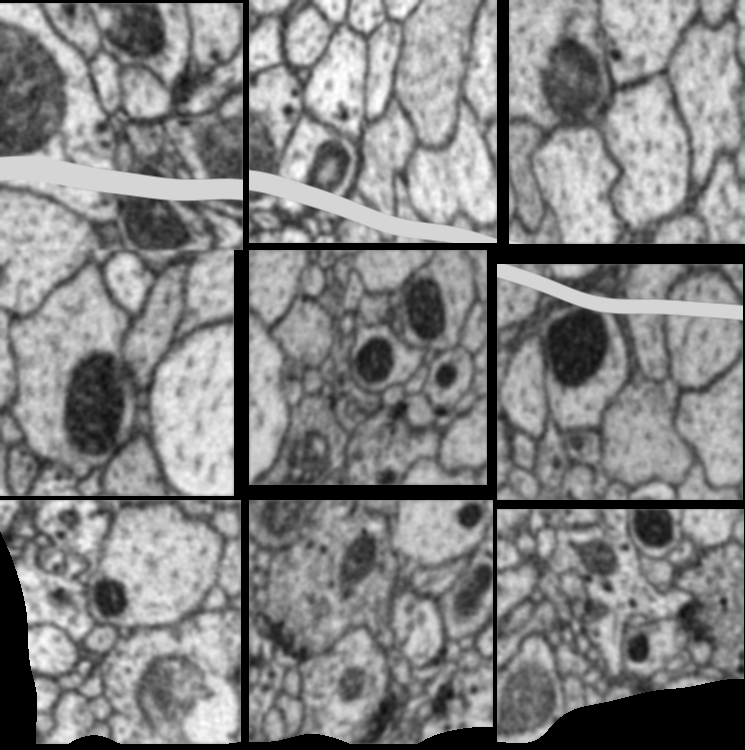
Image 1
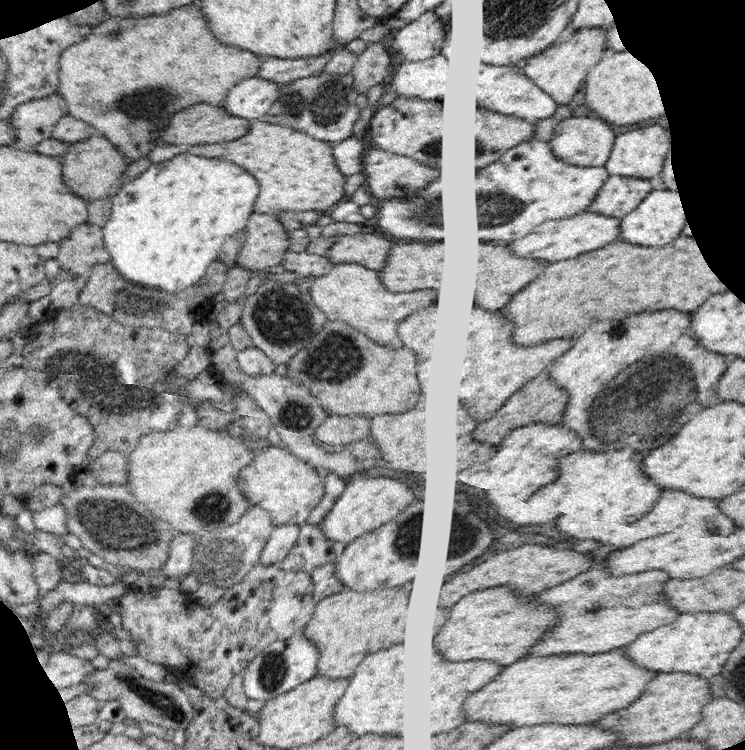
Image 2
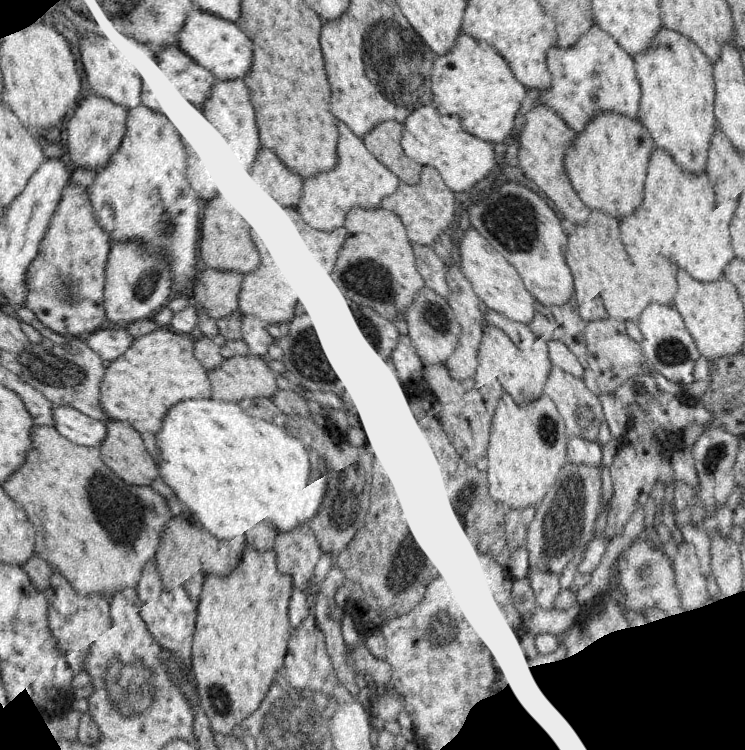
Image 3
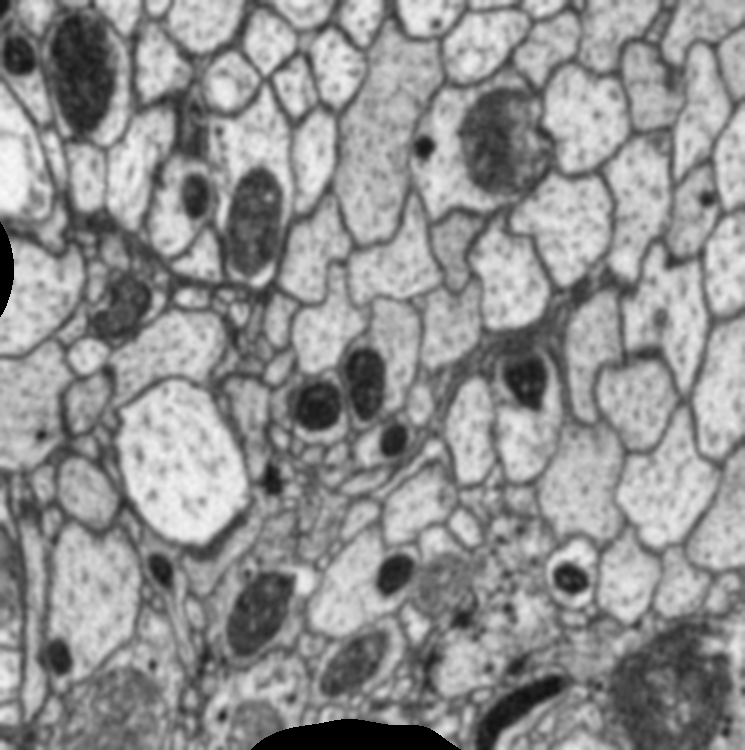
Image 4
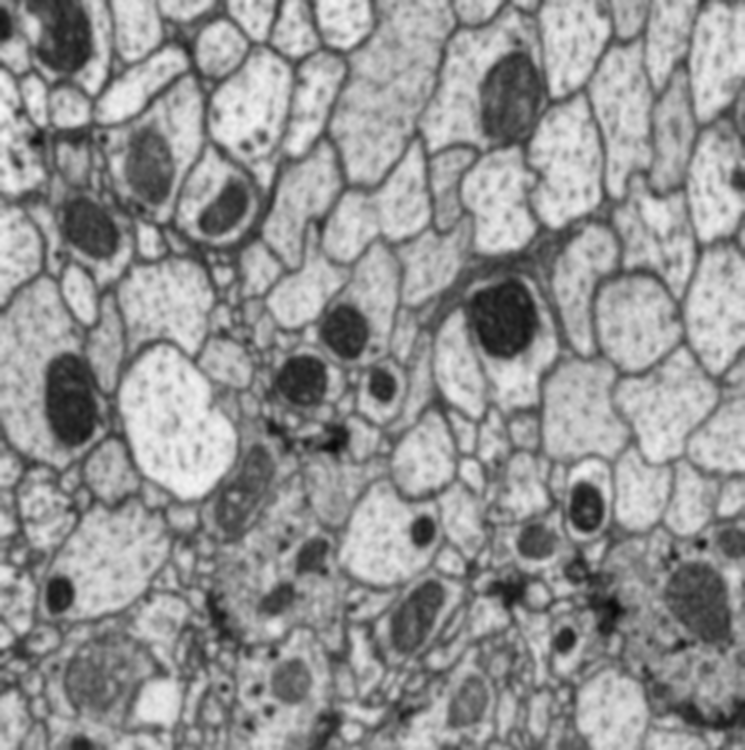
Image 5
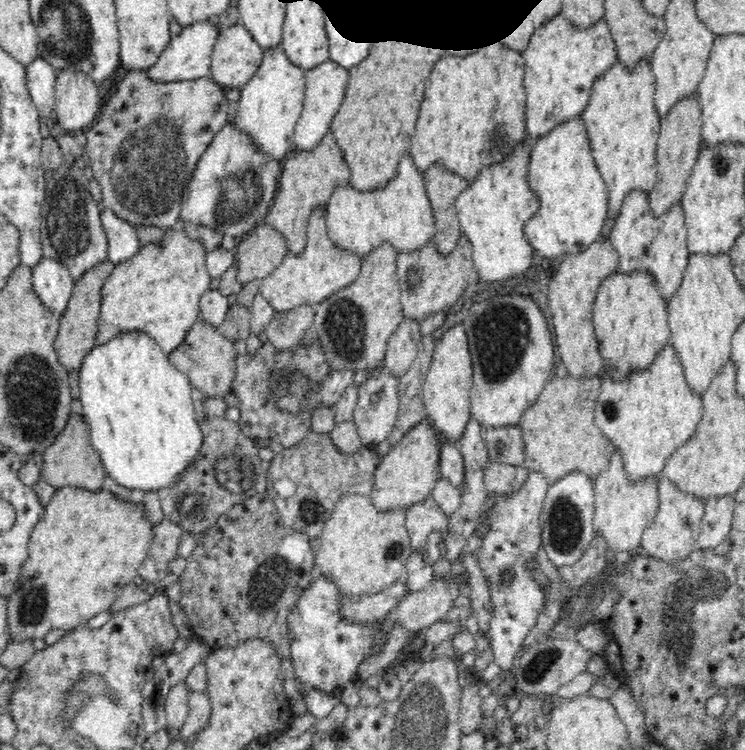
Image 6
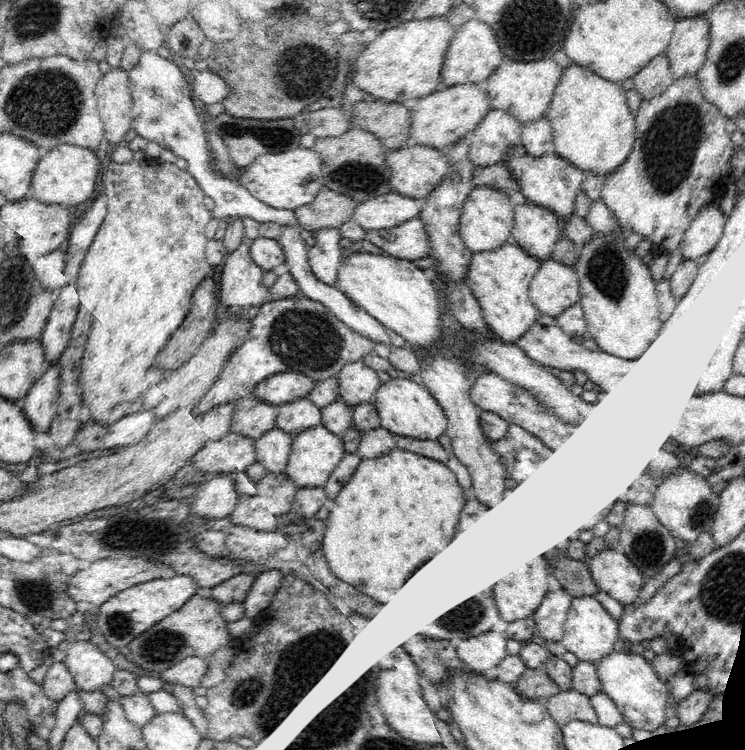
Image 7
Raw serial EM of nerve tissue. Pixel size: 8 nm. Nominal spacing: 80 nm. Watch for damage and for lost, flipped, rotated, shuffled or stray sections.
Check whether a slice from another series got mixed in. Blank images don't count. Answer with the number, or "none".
7

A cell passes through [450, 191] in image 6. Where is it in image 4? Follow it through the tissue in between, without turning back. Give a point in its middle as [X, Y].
[450, 240]

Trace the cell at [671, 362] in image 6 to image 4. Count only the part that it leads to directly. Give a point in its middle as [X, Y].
[665, 496]

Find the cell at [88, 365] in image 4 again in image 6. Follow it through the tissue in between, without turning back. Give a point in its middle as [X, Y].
[53, 282]

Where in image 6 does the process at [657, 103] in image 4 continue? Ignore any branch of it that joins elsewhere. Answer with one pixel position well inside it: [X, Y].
[636, 34]

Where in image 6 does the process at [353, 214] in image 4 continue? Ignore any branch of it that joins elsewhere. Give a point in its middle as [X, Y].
[374, 128]

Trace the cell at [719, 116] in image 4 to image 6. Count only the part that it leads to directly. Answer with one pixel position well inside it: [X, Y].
[678, 64]

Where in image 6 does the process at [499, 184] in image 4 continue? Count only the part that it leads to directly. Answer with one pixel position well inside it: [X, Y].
[474, 109]

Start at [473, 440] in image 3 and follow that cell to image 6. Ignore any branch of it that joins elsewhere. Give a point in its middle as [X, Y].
[322, 476]

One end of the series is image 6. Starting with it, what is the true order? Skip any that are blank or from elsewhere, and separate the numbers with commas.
6, 1, 5, 3, 2, 4

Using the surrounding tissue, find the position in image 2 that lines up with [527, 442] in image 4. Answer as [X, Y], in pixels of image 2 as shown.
[365, 565]

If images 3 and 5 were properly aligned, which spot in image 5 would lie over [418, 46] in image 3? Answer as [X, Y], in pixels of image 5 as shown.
[541, 90]

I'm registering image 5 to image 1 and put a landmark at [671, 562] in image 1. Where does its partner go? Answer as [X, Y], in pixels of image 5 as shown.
[601, 538]

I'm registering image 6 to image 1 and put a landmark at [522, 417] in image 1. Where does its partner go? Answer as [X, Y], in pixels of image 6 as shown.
[446, 428]

